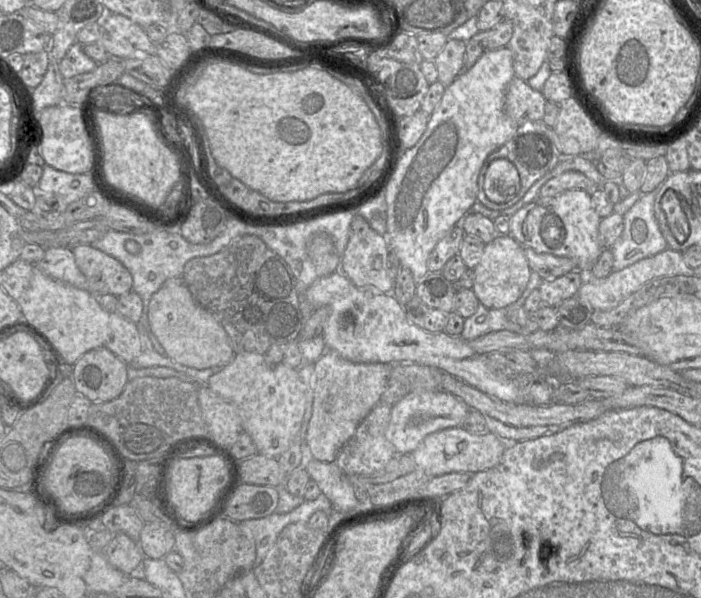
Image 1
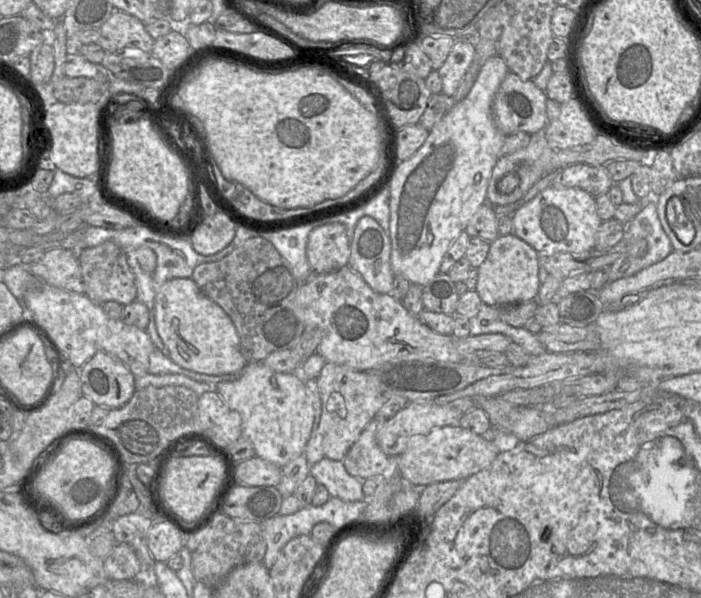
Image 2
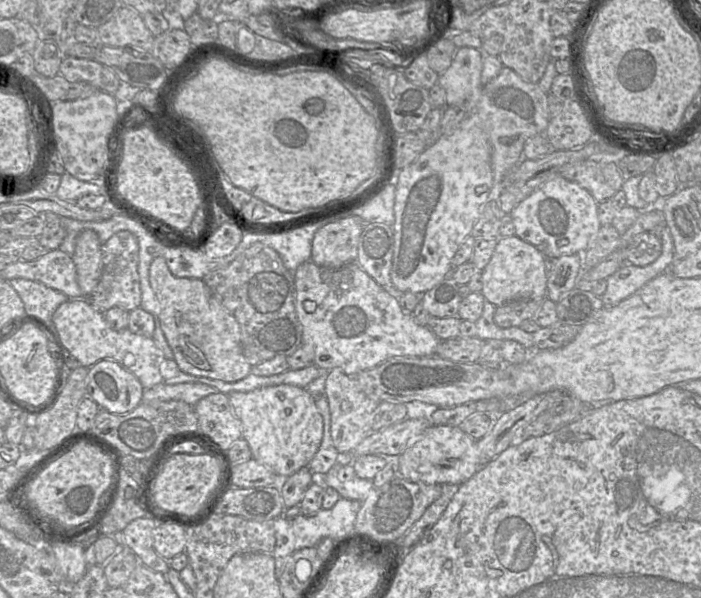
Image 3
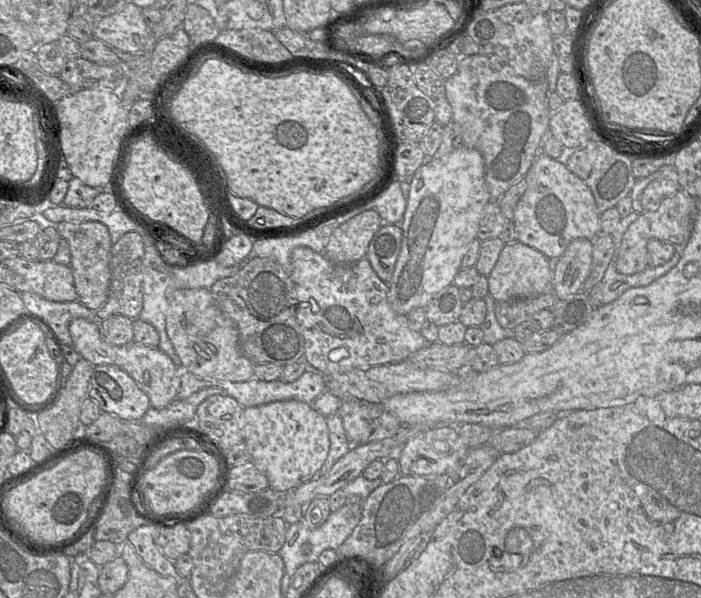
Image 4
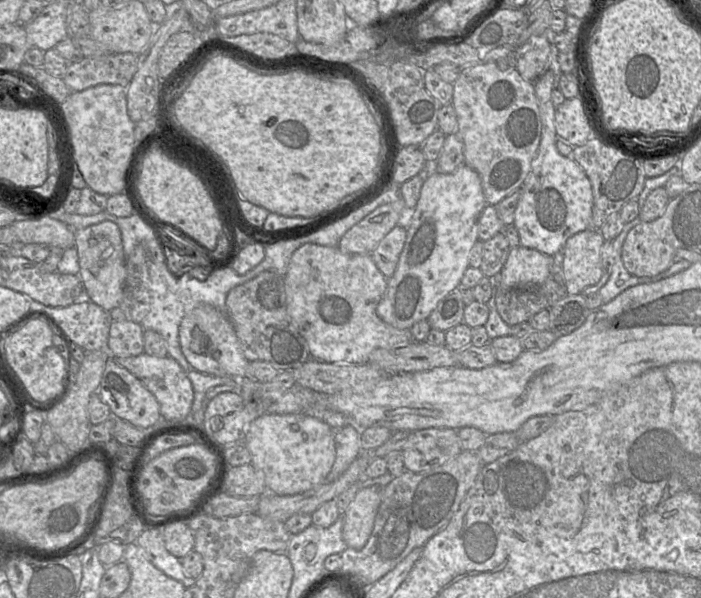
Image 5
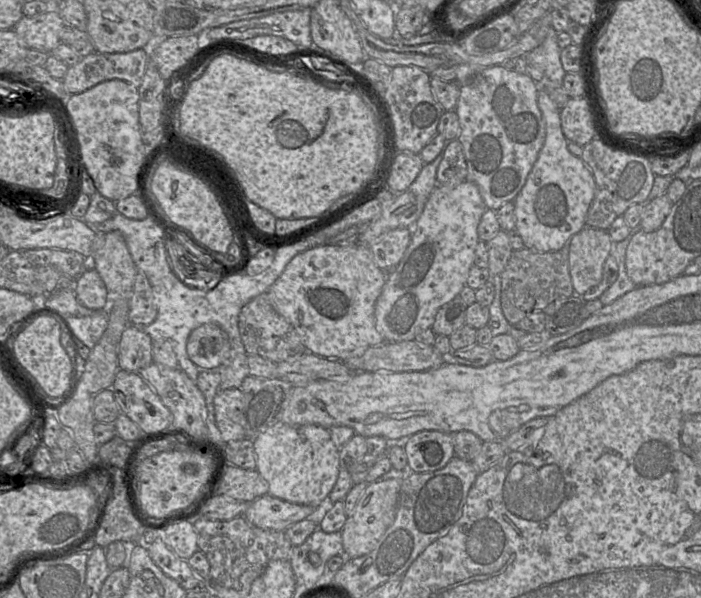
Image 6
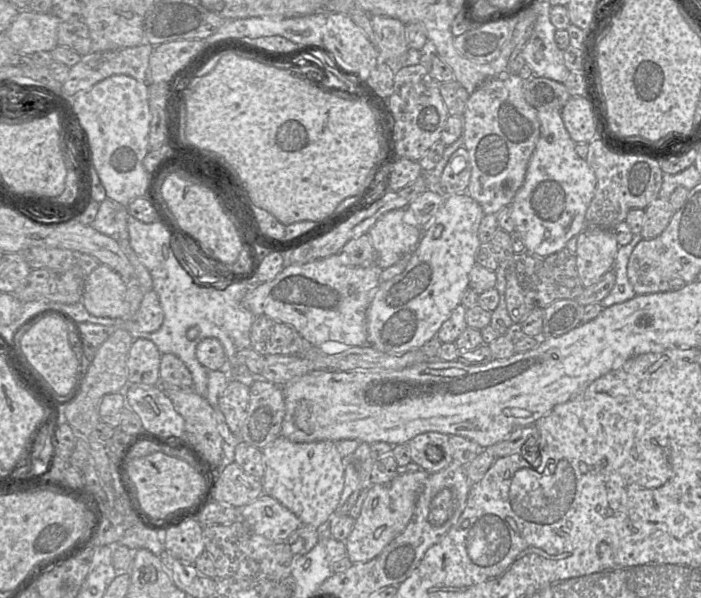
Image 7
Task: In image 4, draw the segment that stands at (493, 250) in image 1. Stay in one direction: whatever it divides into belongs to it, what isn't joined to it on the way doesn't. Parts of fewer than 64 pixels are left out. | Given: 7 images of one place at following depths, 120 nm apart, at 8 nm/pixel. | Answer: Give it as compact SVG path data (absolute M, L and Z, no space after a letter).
M516 240L505 244L493 270L488 275L488 294L496 302L534 298L542 294L549 284L552 284L552 270L548 258Z

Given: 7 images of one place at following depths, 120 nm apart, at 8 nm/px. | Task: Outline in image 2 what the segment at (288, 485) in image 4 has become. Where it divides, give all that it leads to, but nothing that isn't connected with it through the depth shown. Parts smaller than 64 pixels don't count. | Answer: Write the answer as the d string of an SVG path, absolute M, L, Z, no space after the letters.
M250 362L239 379L220 382L215 390L240 415L242 435L252 443L256 456L284 467L304 454L313 430L314 409L306 395L304 381L296 375L275 372L262 362Z

